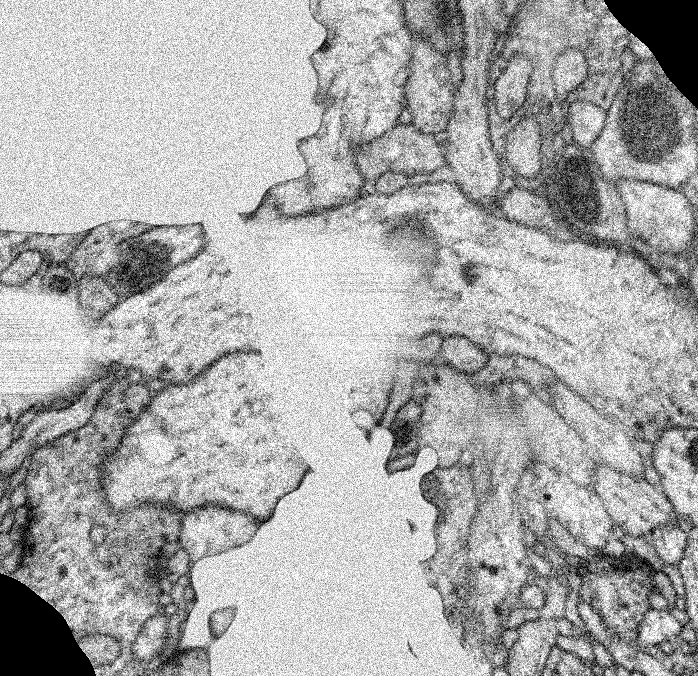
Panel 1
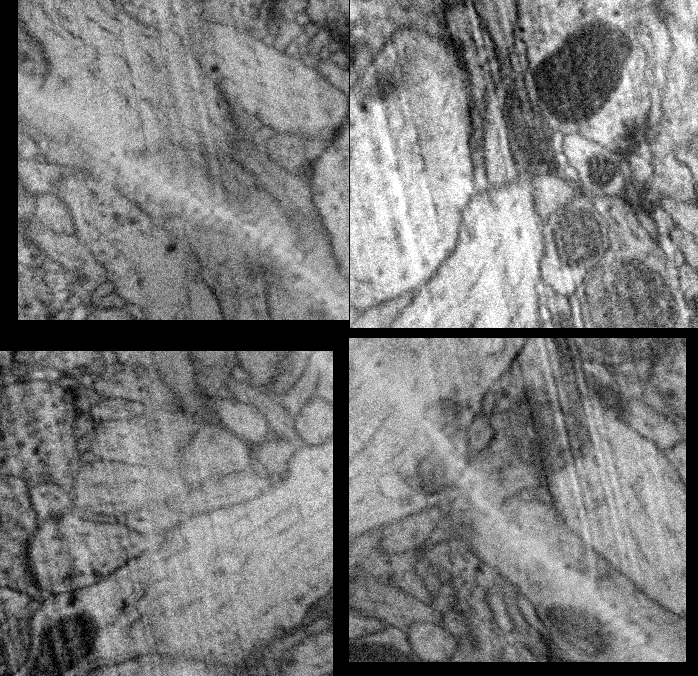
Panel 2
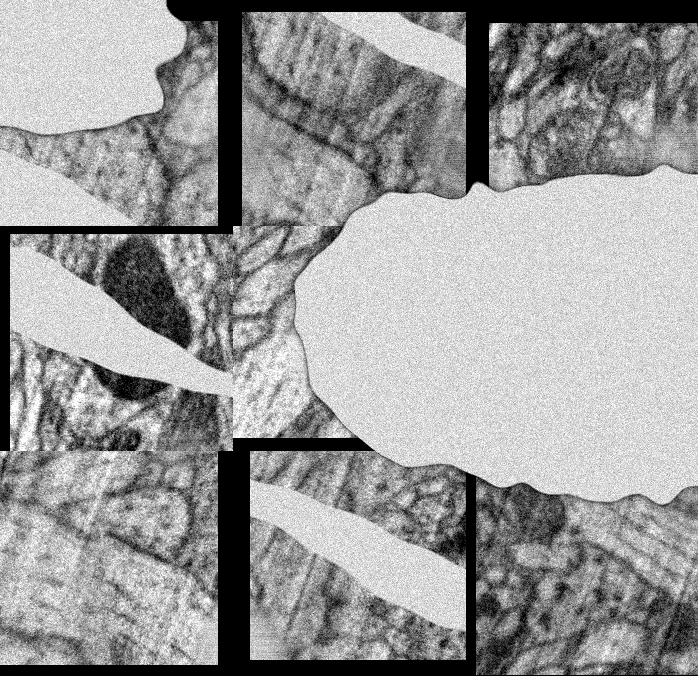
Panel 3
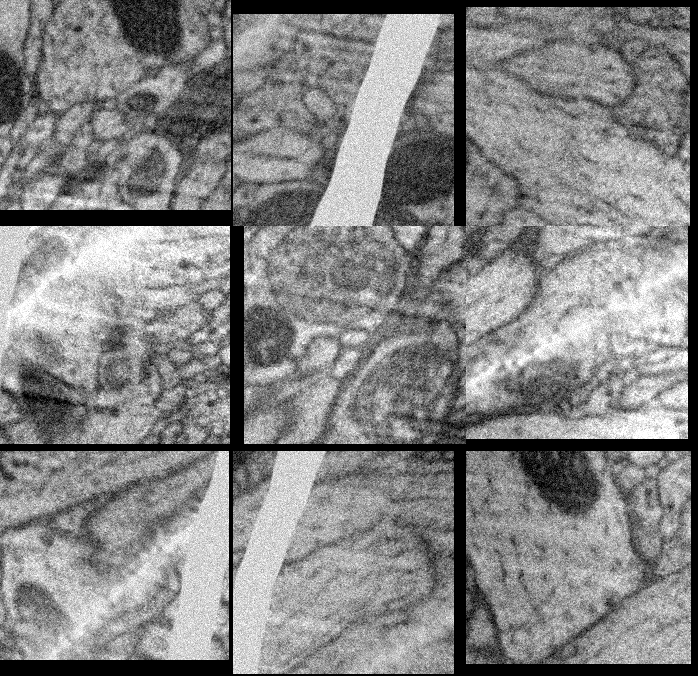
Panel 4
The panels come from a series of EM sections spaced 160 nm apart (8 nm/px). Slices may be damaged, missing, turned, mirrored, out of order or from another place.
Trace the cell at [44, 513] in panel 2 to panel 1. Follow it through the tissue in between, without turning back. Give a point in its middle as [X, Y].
[668, 542]

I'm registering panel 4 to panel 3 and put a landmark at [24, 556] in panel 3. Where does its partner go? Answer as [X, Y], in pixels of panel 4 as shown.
[503, 103]

